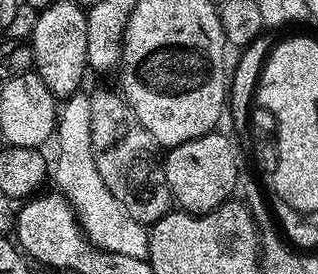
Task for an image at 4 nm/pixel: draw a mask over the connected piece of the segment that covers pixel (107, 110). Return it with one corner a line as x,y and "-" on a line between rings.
94,93
90,95
90,101
92,151
104,184
138,223
152,225
160,221
160,217
172,210
172,200
159,144
154,142
152,133
144,129
121,94

